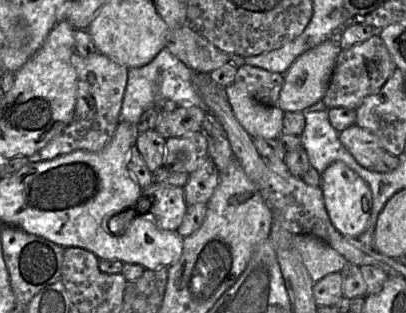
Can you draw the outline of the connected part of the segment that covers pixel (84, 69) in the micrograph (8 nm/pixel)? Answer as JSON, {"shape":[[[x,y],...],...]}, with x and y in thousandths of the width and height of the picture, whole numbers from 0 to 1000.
{"shape":[[[185,166],[175,195],[192,243],[190,319],[180,380],[106,473],[69,502],[76,521],[128,511],[187,479],[249,482],[268,460],[293,399],[315,220],[244,166],[217,182],[202,182]]]}

